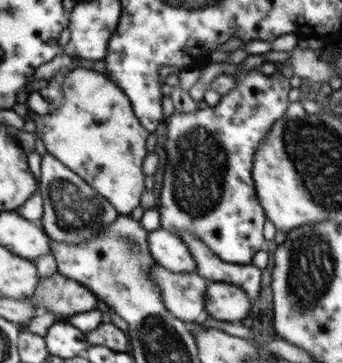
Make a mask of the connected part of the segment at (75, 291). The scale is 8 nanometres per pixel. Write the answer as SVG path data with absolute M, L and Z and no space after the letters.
M56 271L52 276L43 277L41 285L27 299L34 304L34 308L52 312L60 319L61 316L97 309L98 297L90 287Z

